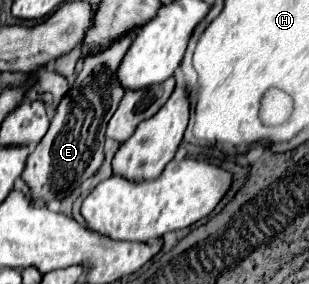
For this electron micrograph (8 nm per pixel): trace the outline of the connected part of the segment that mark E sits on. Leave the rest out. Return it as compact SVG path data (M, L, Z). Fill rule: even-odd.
M136 28L128 36L120 36L114 40L104 52L88 52L82 54L82 68L72 82L68 94L60 100L50 120L50 128L44 134L44 140L34 148L34 152L26 160L26 168L22 178L32 188L32 198L42 198L50 202L54 198L64 198L86 178L94 176L104 162L104 132L106 124L118 108L118 102L124 96L124 88L118 82L118 66L132 44L132 36Z

